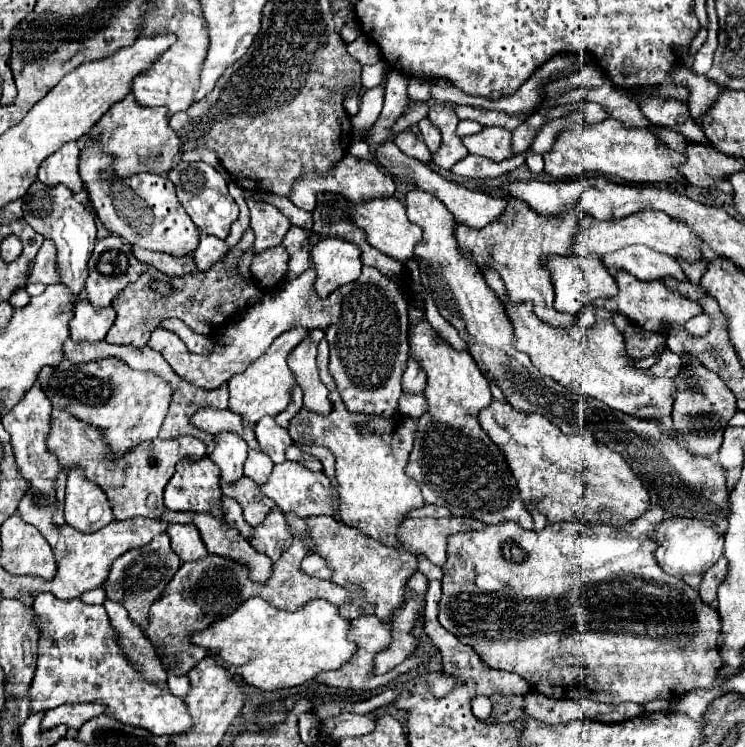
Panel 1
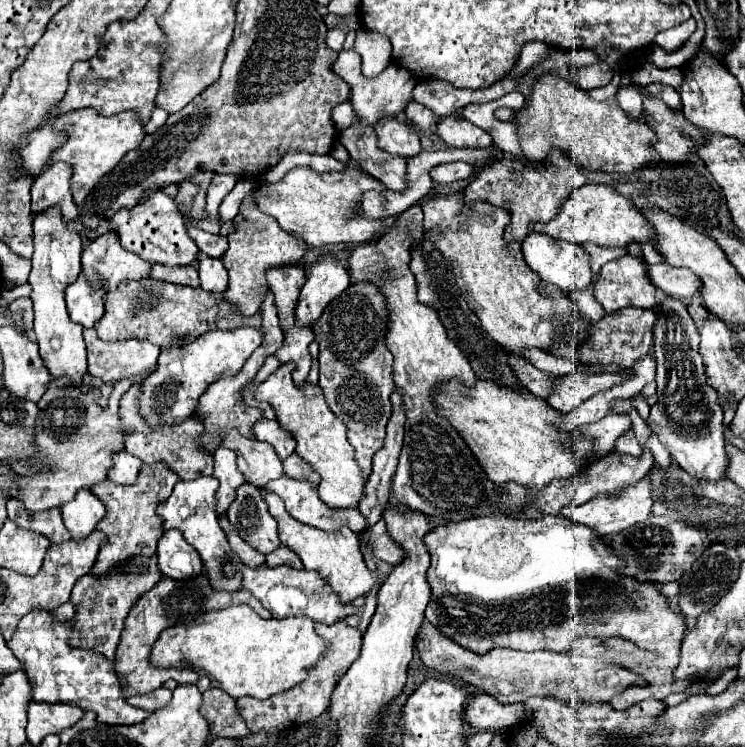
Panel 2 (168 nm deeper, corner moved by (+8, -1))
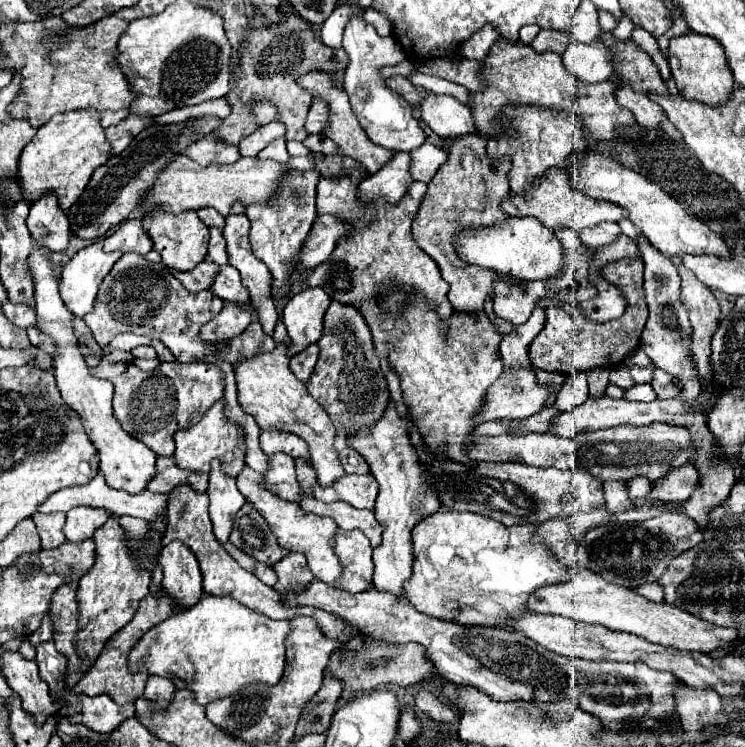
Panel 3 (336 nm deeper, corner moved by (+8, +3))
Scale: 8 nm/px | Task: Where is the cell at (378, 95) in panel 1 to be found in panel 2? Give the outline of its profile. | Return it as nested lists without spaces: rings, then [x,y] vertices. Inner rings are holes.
[[[357,30],[355,50],[363,58],[363,76],[375,78],[391,64],[391,44],[381,34],[369,30]]]

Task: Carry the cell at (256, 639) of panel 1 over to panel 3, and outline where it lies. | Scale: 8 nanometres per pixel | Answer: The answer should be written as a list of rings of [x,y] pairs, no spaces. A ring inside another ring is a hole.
[[[203,596],[191,610],[175,612],[167,620],[149,628],[129,652],[129,672],[143,672],[149,676],[163,676],[171,680],[185,682],[185,688],[193,694],[195,702],[201,706],[225,698],[235,690],[241,690],[247,684],[263,682],[273,686],[279,682],[285,666],[285,636],[289,630],[289,622],[275,622],[263,616],[257,610],[251,610],[229,596]]]

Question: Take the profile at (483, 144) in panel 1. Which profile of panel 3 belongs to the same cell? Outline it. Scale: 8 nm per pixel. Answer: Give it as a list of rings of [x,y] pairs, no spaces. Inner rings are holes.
[[[425,94],[419,108],[421,120],[441,138],[477,132],[471,110],[449,94]]]

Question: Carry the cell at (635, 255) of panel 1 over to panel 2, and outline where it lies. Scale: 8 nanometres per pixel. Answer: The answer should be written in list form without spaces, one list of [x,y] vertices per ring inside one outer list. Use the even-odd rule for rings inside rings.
[[[667,262],[649,266],[649,282],[675,298],[691,298],[699,290],[699,280],[691,270],[675,268]]]

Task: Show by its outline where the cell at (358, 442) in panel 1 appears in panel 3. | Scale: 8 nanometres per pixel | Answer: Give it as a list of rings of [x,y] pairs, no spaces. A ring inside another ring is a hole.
[[[283,342],[277,344],[273,352],[261,350],[251,358],[239,360],[235,368],[235,380],[237,380],[237,396],[239,396],[239,404],[243,412],[253,416],[261,430],[291,432],[307,442],[311,464],[317,472],[321,486],[329,486],[345,474],[337,458],[337,452],[333,448],[335,426],[327,418],[327,414],[321,410],[321,406],[307,394],[305,384],[297,380],[295,374],[289,370],[287,346]]]

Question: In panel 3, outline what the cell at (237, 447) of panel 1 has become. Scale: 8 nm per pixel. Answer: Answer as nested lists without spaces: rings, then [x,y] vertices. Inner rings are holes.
[[[219,462],[211,466],[207,496],[209,496],[209,514],[213,522],[213,534],[221,544],[225,544],[233,530],[235,514],[245,504],[245,498],[237,490],[235,478],[225,476],[219,470]]]

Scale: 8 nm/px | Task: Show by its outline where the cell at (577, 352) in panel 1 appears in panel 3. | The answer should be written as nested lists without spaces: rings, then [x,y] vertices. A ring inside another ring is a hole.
[[[465,134],[443,140],[441,148],[447,152],[447,162],[439,166],[437,174],[429,182],[427,194],[413,220],[415,242],[437,262],[443,280],[449,284],[449,302],[461,312],[483,310],[485,298],[493,298],[493,280],[497,274],[459,260],[453,250],[453,238],[463,228],[475,228],[481,224],[489,226],[507,216],[499,204],[509,194],[507,170],[511,164],[507,158],[491,160],[485,150],[487,140],[489,138],[483,134]]]

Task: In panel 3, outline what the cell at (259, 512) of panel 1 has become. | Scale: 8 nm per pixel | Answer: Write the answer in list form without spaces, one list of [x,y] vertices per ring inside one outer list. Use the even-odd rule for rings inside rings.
[[[245,504],[235,518],[237,520],[235,520],[229,540],[237,548],[241,548],[245,554],[249,554],[257,562],[263,562],[269,566],[277,564],[281,558],[285,558],[289,554],[275,542],[271,528],[267,526],[267,522],[263,522],[259,512],[253,510],[251,504]]]

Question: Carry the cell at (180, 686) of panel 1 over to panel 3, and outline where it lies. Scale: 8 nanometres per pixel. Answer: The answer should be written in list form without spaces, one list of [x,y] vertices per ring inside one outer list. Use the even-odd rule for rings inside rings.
[[[149,676],[147,686],[145,686],[145,698],[153,704],[153,710],[163,710],[175,694],[175,686],[169,678],[159,678],[159,676]]]

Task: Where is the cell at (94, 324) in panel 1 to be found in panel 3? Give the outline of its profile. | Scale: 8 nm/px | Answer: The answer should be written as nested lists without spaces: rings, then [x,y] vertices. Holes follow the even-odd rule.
[[[95,242],[83,250],[79,250],[65,266],[61,278],[61,296],[63,304],[69,312],[83,318],[99,290],[99,282],[109,274],[111,266],[117,262],[119,252],[105,252],[103,244]]]

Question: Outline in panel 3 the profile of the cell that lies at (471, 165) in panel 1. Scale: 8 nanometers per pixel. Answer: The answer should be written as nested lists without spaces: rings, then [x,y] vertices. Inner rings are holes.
[[[429,142],[411,150],[409,156],[411,156],[411,162],[409,162],[411,176],[419,182],[425,182],[425,184],[431,182],[431,178],[439,170],[439,166],[447,160],[447,154]]]

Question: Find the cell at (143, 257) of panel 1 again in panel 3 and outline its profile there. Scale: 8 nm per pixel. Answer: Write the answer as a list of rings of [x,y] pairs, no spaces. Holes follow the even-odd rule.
[[[201,262],[197,264],[193,270],[189,272],[177,272],[177,270],[171,270],[175,272],[175,278],[191,292],[201,292],[201,290],[207,290],[211,288],[217,272],[219,272],[219,266],[215,262]]]

